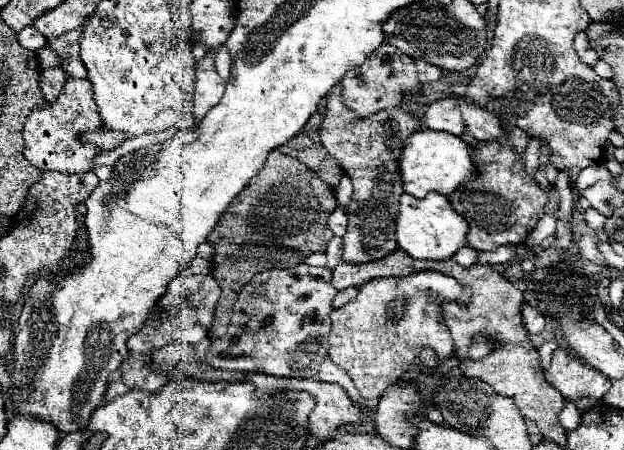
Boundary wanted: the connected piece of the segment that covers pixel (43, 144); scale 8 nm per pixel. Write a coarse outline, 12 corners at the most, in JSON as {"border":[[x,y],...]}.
{"border":[[87,79],[25,121],[25,159],[41,171],[87,173],[101,117]]}

